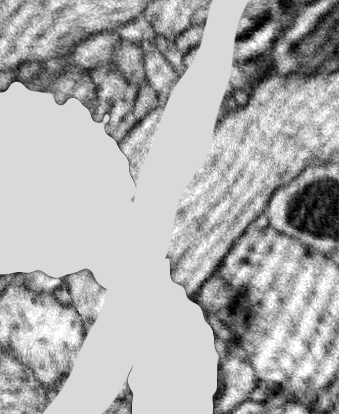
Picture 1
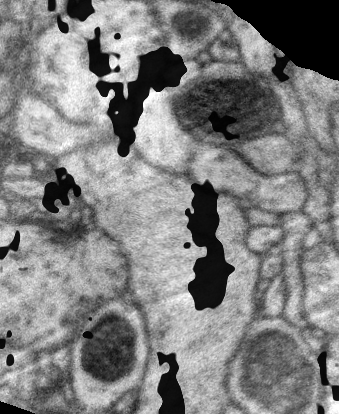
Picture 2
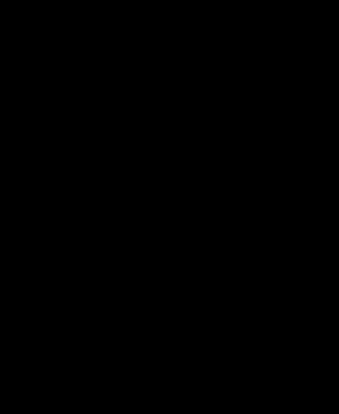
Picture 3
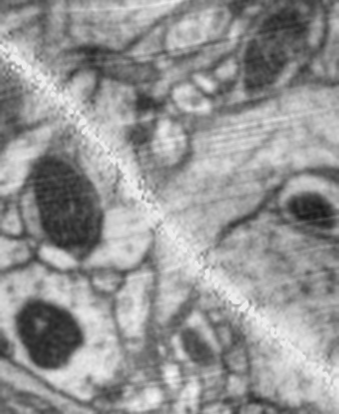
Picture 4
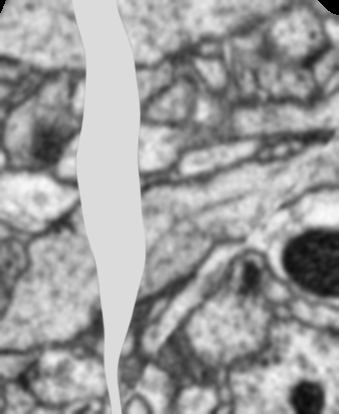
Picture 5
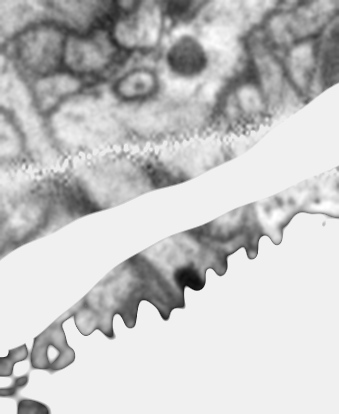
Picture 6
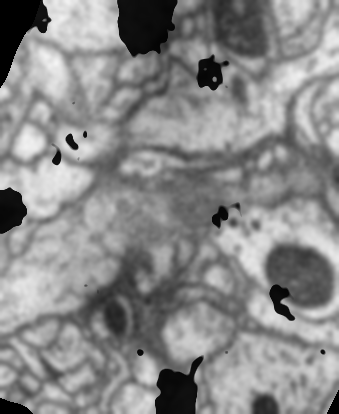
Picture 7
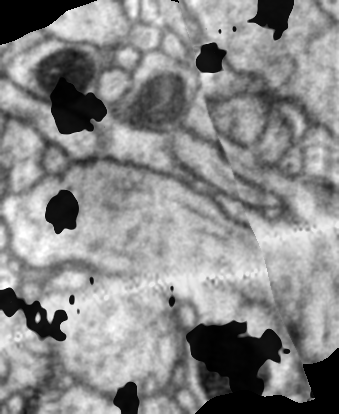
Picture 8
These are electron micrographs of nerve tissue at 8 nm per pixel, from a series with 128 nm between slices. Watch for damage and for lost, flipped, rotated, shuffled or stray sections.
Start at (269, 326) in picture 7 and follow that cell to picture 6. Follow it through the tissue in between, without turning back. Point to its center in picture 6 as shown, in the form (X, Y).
(195, 275)

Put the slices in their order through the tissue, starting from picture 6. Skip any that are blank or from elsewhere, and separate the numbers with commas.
6, 7, 5, 8, 1, 2, 4

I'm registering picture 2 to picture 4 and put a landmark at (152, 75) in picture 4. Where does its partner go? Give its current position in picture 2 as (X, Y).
(298, 239)

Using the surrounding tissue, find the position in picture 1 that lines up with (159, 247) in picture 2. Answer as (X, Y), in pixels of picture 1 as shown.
(229, 209)

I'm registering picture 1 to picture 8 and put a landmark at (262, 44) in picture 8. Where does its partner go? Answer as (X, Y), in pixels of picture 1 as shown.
(32, 35)

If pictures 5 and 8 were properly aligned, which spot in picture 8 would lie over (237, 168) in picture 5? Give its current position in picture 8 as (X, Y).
(240, 229)

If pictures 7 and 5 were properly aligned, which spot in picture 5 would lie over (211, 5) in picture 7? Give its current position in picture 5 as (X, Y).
(229, 9)

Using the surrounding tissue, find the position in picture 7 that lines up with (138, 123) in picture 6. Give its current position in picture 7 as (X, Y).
(176, 144)

